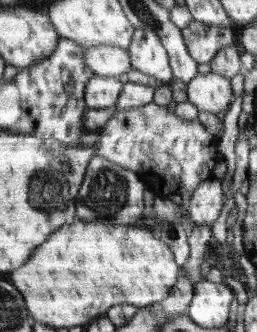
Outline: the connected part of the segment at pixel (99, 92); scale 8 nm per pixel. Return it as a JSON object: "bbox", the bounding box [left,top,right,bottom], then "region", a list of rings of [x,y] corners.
{"bbox":[85,76,125,109],"region":[[[93,76],[87,82],[85,101],[91,109],[107,109],[117,105],[117,100],[125,88],[125,83],[117,77]]]}

